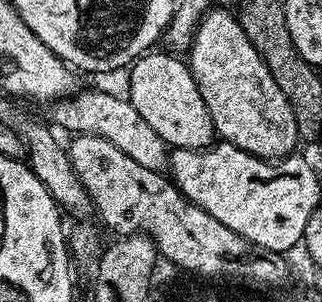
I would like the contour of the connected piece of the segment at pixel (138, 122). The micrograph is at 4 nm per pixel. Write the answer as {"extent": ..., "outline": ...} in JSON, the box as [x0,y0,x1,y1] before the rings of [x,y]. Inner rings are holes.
{"extent":[52,90,171,173],"outline":[[[77,90],[56,101],[52,108],[52,123],[58,129],[66,128],[69,134],[107,138],[107,142],[119,146],[119,150],[123,150],[127,158],[135,158],[139,166],[147,166],[147,170],[159,173],[166,171],[171,155],[169,145],[163,142],[163,138],[159,138],[159,134],[155,134],[153,127],[139,115],[139,110],[135,110],[135,106],[124,95],[112,96],[109,92]]]}

